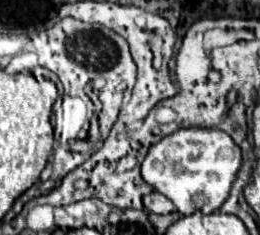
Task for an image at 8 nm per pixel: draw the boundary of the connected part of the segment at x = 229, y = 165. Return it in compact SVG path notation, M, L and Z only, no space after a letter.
M180 128L150 146L142 162L142 178L156 192L164 194L180 214L190 216L196 210L210 214L226 202L232 182L242 166L240 146L220 128Z

